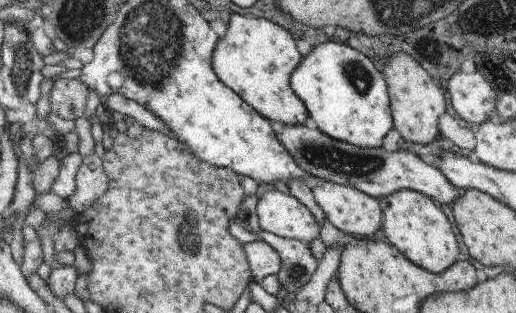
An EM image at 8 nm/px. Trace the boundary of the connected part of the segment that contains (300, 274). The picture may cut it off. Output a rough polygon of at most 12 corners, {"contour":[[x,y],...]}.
{"contour":[[262,229],[229,230],[243,244],[262,240],[280,258],[276,275],[292,295],[310,279],[317,260],[300,240]]}

